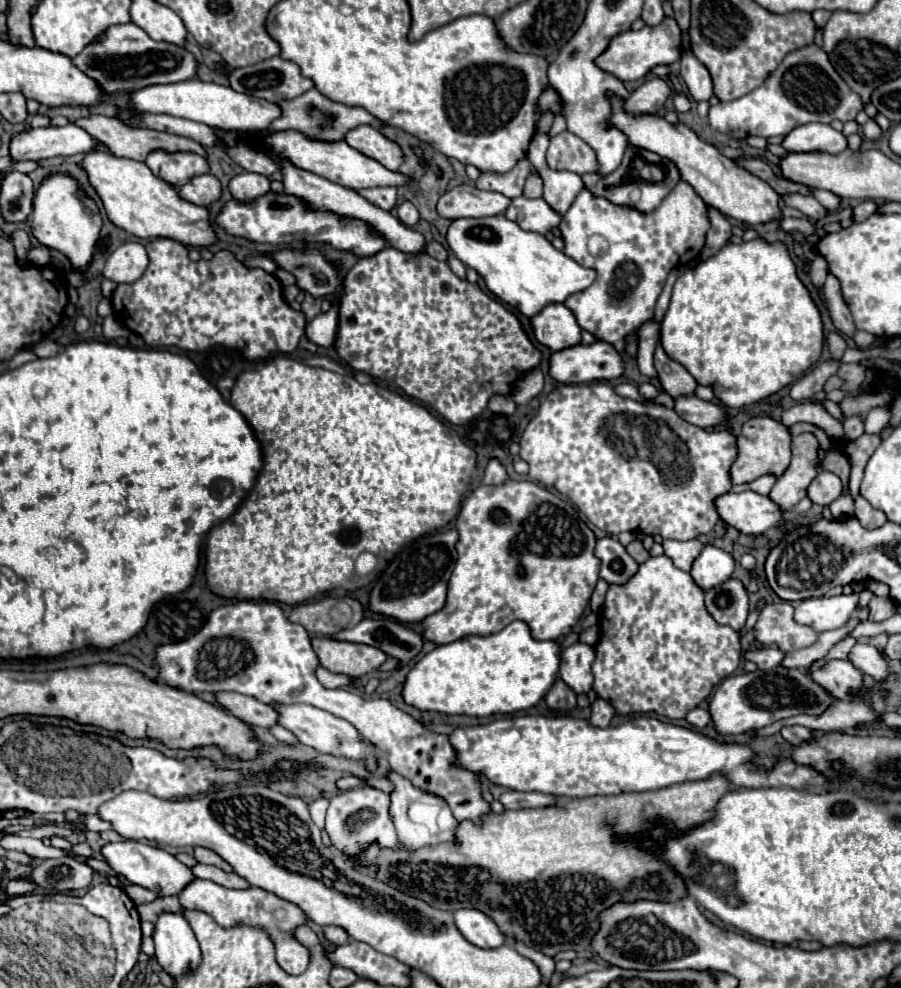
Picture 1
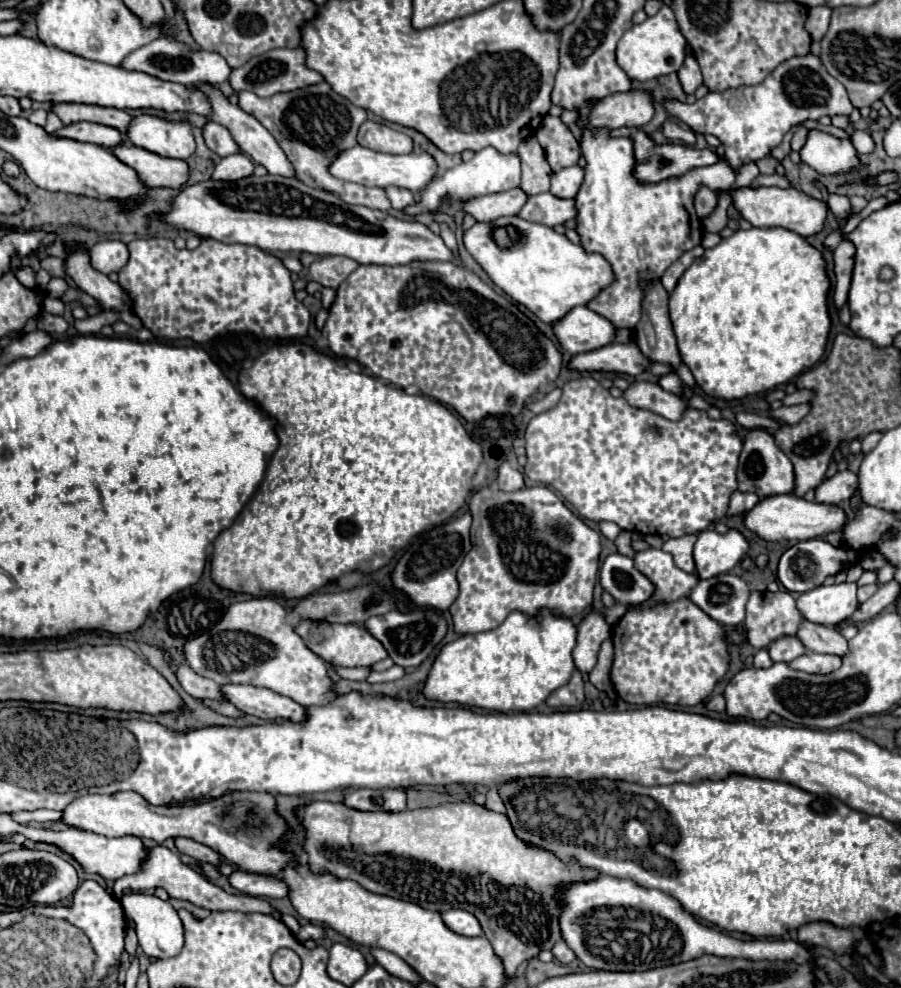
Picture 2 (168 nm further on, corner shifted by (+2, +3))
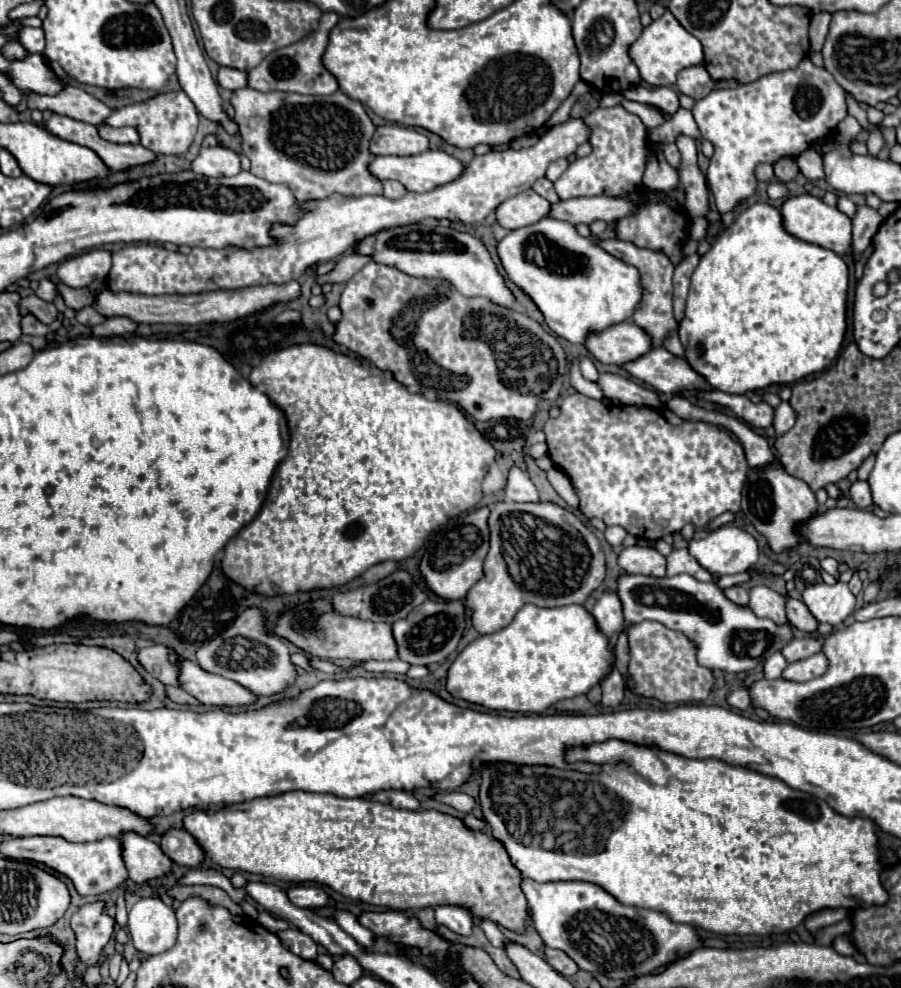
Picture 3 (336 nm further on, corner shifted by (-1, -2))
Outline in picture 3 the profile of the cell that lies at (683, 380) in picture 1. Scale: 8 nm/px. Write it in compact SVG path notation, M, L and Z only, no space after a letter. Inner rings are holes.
M607 239L601 243L601 247L611 253L613 257L621 259L627 265L633 265L639 269L641 273L641 289L643 289L643 297L633 313L633 321L645 329L645 333L649 333L651 341L655 347L663 347L665 337L677 329L677 321L673 317L673 287L671 287L671 275L673 275L673 263L663 255L663 253L653 253L649 249L639 249L633 243L627 241L617 241L617 239Z

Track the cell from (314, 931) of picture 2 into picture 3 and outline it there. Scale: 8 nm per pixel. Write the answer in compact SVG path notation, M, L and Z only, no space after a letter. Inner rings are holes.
M299 929L279 931L277 935L281 937L281 943L283 943L289 951L293 951L295 955L299 955L299 957L303 957L303 959L309 959L309 961L313 961L313 959L317 957L317 947L319 947L319 945L317 945L309 935L301 933Z

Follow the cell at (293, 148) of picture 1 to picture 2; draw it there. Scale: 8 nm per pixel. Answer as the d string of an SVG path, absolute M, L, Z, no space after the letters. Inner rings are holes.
M356 146L356 148L342 152L330 166L330 172L340 180L358 182L364 186L378 186L378 188L398 186L398 188L408 188L412 192L418 192L418 190L426 188L426 184L436 176L436 168L438 168L438 164L436 164L434 156L428 152L420 152L420 154L412 152L412 154L396 156L396 154L382 154L382 152L364 148L364 146Z

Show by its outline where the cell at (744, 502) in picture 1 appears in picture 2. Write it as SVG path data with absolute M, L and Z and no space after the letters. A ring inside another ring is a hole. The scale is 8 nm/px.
M794 494L788 496L770 496L758 502L750 512L744 514L746 526L756 532L764 540L812 540L812 538L824 538L830 532L838 532L846 528L846 512L832 504L820 504L820 502L808 502L804 498L798 498Z

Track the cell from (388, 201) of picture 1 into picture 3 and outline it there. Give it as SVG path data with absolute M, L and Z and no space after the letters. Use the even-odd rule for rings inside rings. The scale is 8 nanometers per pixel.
M249 87L233 91L231 105L235 107L235 121L239 123L243 153L251 161L251 173L269 181L285 183L293 189L299 201L327 199L333 193L343 197L381 195L383 183L369 177L367 163L373 159L369 153L369 141L375 133L373 121L367 117L365 107L359 101L349 99L341 91L333 95L299 95L299 93L261 93Z

